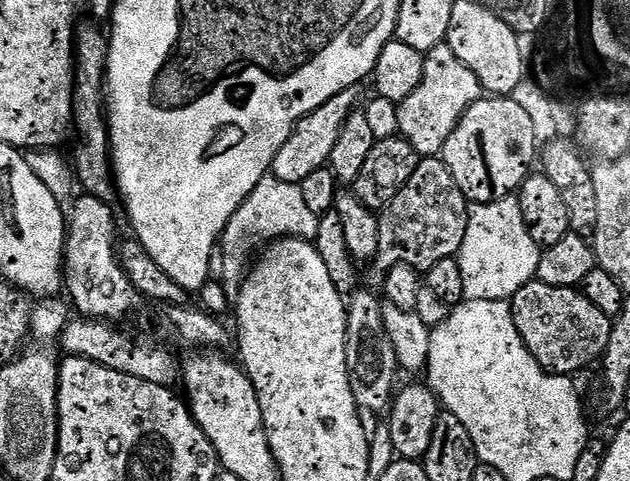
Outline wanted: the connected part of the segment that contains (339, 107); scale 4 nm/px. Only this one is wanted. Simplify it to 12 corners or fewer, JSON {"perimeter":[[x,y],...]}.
{"perimeter":[[355,87],[300,119],[270,176],[298,186],[331,160]]}

